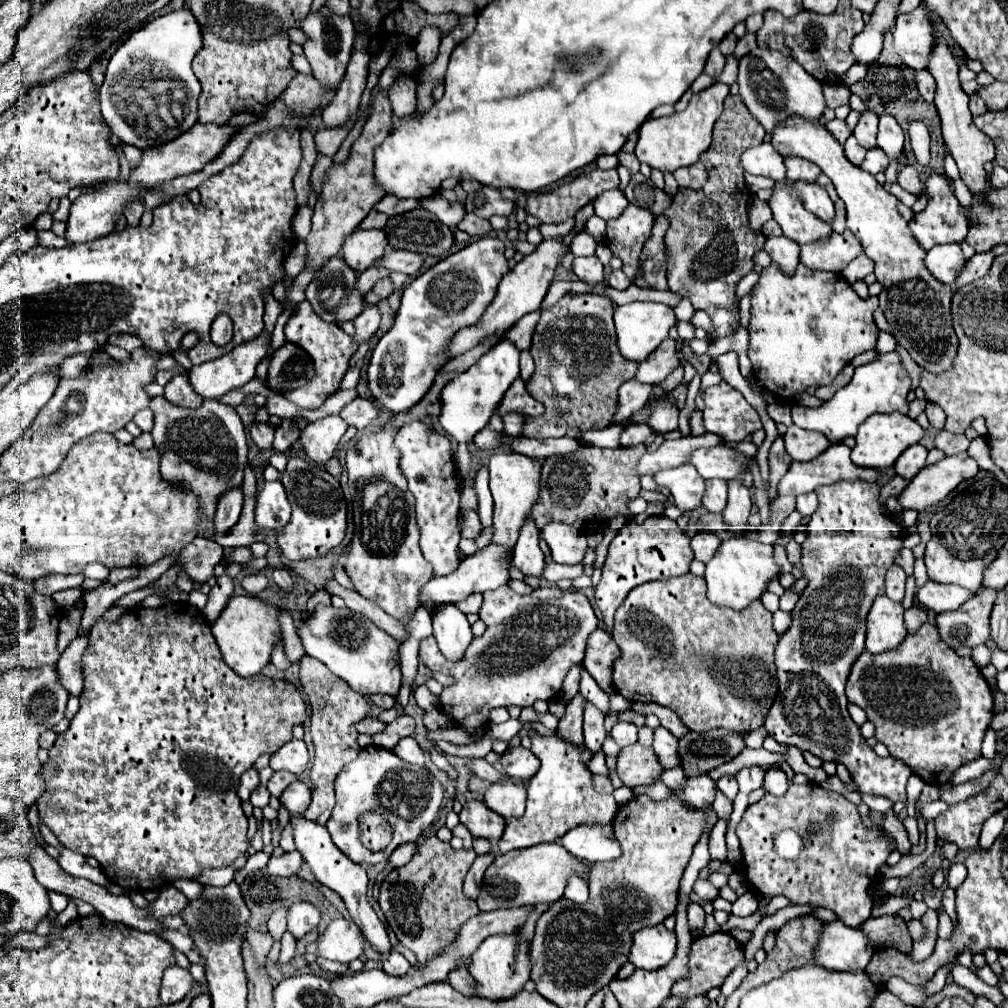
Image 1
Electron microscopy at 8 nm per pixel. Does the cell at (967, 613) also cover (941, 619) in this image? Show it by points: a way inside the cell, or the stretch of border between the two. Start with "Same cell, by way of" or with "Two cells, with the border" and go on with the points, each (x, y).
Same cell, by way of (954, 618)

